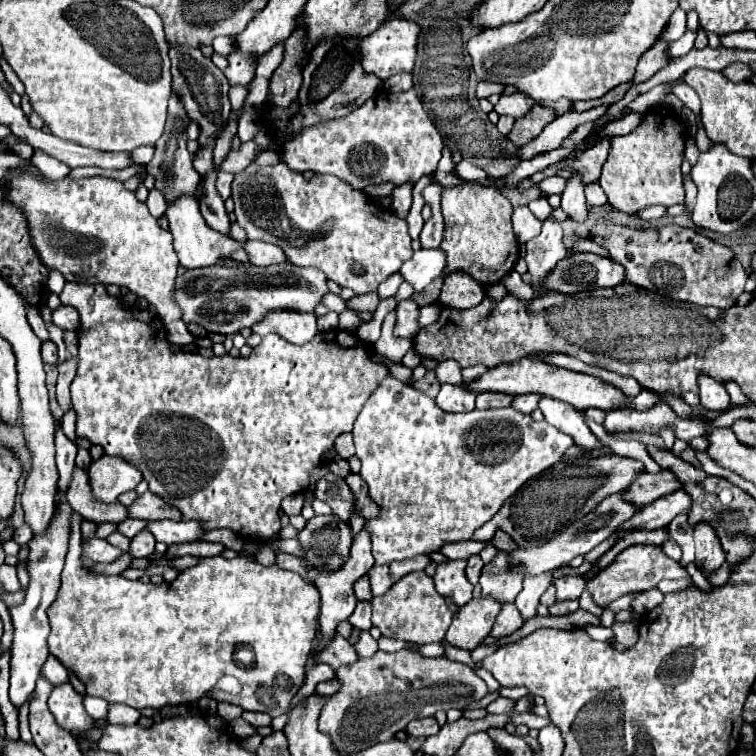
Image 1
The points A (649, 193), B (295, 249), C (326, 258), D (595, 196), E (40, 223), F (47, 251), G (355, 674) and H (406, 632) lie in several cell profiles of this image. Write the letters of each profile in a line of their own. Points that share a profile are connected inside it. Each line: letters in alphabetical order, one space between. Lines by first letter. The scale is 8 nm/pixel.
A
B C
D
E F
G
H

